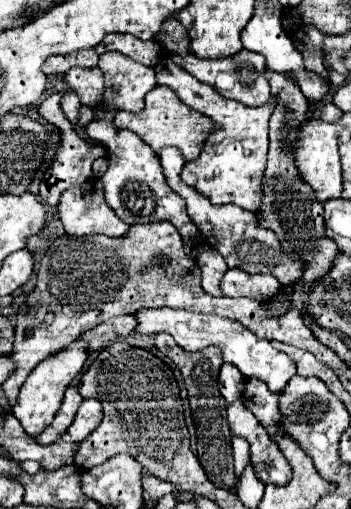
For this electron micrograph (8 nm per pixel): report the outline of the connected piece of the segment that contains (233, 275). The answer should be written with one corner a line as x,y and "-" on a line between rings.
229,268
221,280
223,296
249,296
255,300
269,300
279,290
279,280
271,274
245,274
239,268

